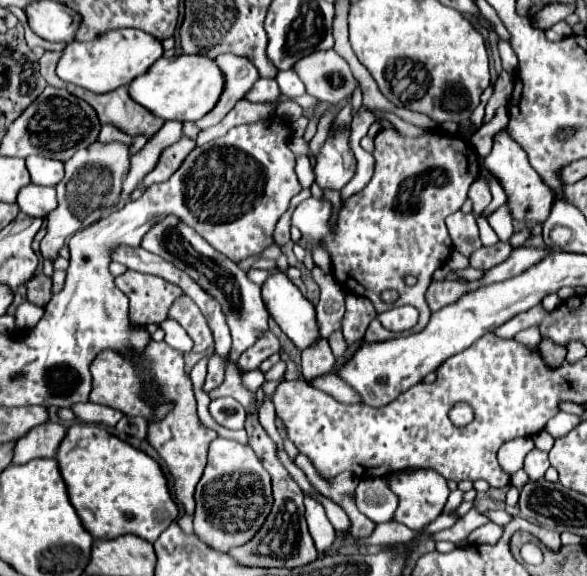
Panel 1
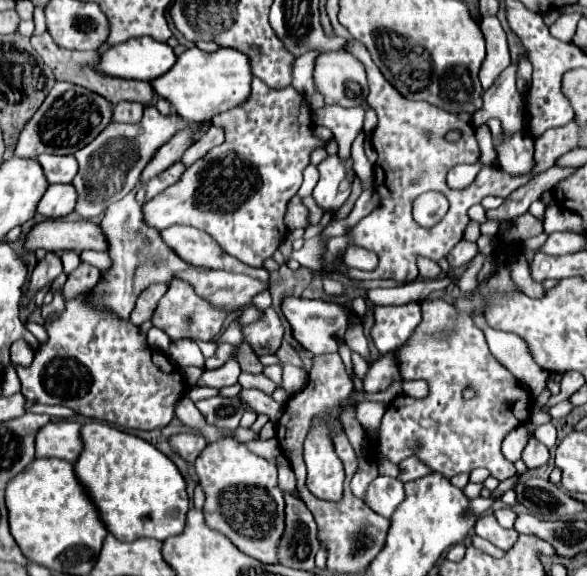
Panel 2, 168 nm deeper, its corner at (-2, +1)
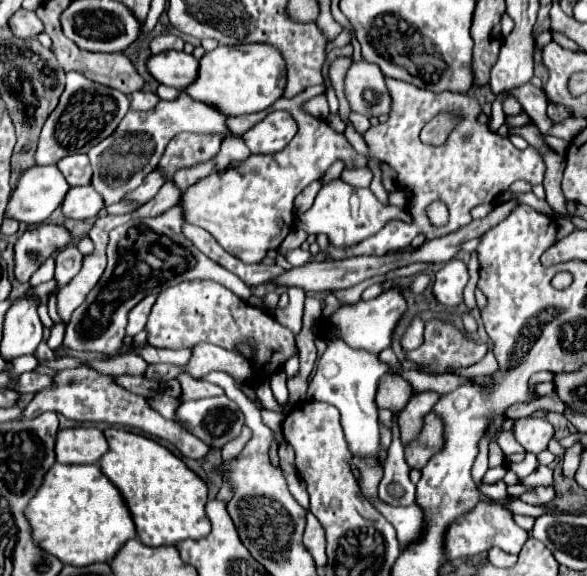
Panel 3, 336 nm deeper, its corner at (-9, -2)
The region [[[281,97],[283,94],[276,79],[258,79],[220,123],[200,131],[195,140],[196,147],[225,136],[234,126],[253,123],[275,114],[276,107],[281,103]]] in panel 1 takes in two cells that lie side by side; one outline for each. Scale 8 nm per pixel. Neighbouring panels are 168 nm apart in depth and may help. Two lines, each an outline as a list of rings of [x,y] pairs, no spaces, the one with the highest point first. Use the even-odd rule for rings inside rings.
[[[260,78],[246,92],[243,100],[259,105],[273,105],[276,108],[281,103],[281,97],[283,94],[276,79]]]
[[[248,100],[237,102],[232,110],[222,118],[221,122],[200,131],[198,138],[195,140],[196,147],[225,136],[228,131],[239,124],[249,124],[260,119],[266,119],[269,115],[275,114],[273,105],[259,105],[259,103],[250,103]]]

